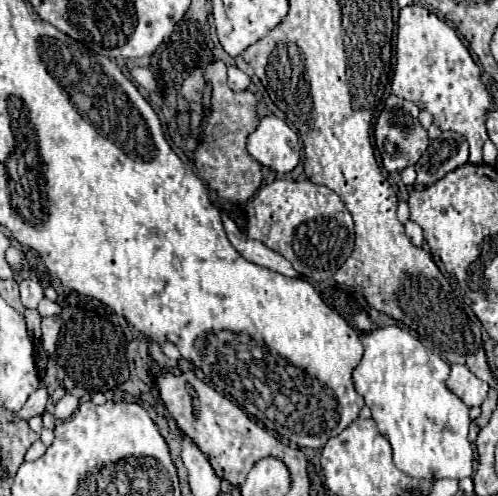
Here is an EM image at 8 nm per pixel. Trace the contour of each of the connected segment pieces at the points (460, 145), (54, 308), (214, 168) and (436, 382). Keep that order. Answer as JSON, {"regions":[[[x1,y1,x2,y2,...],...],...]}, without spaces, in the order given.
{"regions":[[[441,132,441,136,433,140,431,146,427,148,427,156,429,156,429,168,425,168,425,164,419,162,415,164,417,180,413,186,419,190,435,184,447,172,453,172,453,168,467,164,469,144,465,136,461,136,459,132]],[[44,297,39,303,37,310,42,317,49,317,59,315,62,307,57,302,53,302]],[[221,60,203,68,207,82,213,86,211,116,207,120,205,138,195,150,195,162,199,178,219,194,219,198,231,202,247,202,261,186,261,164,247,152,247,138,257,130,257,100,251,92,233,92,227,86,227,66]],[[398,325,377,328,373,332,361,334,361,344,365,354,353,370,355,390,363,396,365,404,371,408,373,420,379,432,389,440,393,448,395,466,413,478,455,478,463,480,473,474,473,448,467,440,471,418,469,408,459,396,455,396,445,380,449,378,449,362,437,356,433,350,423,346,413,333]]]}

